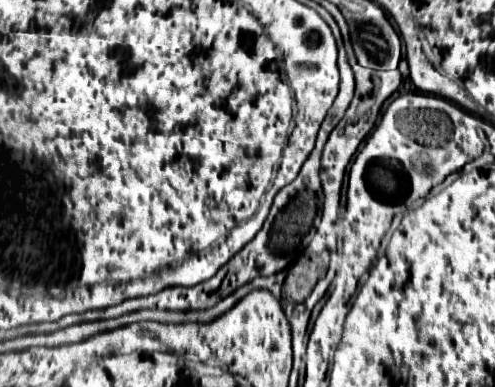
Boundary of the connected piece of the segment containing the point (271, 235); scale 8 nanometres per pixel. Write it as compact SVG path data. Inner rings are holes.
M343 53L343 57L339 55L339 71L341 71L341 85L339 85L339 95L335 99L335 105L329 109L319 135L317 135L317 143L315 149L311 151L309 159L303 163L303 169L299 171L299 177L283 187L273 201L273 207L269 211L267 221L263 223L263 229L255 235L255 239L251 241L251 245L247 245L247 249L241 249L239 253L235 253L235 257L231 257L231 261L227 265L223 265L223 269L219 269L219 273L215 273L215 277L211 281L199 283L195 287L167 287L151 297L139 297L139 299L127 299L115 307L105 307L105 309L95 309L95 311L85 311L85 313L77 313L77 315L65 315L63 319L55 321L55 323L39 323L39 325L25 325L23 331L25 335L35 335L35 333L51 333L63 327L69 327L73 323L83 323L83 321L97 321L97 319L109 319L109 317L119 317L131 311L139 311L139 309L163 309L163 311L197 311L197 309L209 309L213 305L217 305L217 301L225 299L229 293L233 293L235 289L239 289L241 285L253 281L255 277L265 277L265 275L275 275L279 271L283 271L287 265L291 265L297 255L301 253L303 247L303 233L307 235L313 227L313 221L317 217L317 211L321 209L321 199L323 199L323 189L321 189L321 181L319 181L319 159L321 159L321 151L323 145L329 137L329 133L333 131L333 127L341 121L345 109L351 103L353 97L353 71L347 63L347 57Z

